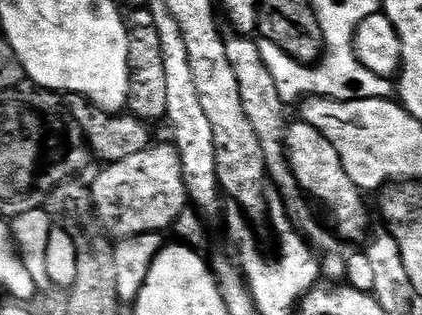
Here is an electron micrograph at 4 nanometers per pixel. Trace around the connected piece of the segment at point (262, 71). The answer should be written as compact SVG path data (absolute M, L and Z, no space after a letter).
M231 35L226 38L226 42L229 64L233 66L237 87L241 90L241 103L245 107L245 115L249 115L249 123L253 123L253 132L256 133L257 140L261 142L261 155L265 159L268 178L287 206L291 220L295 222L295 228L302 232L310 242L312 249L322 254L322 276L326 279L328 277L331 280L328 282L331 283L342 282L347 275L347 257L339 254L341 245L336 234L331 231L326 233L319 226L318 219L311 214L310 207L312 206L289 167L287 158L287 127L289 124L287 109L289 105L281 99L281 95L277 95L277 82L273 80L269 67L265 67L265 59L261 59L259 41L247 35Z

